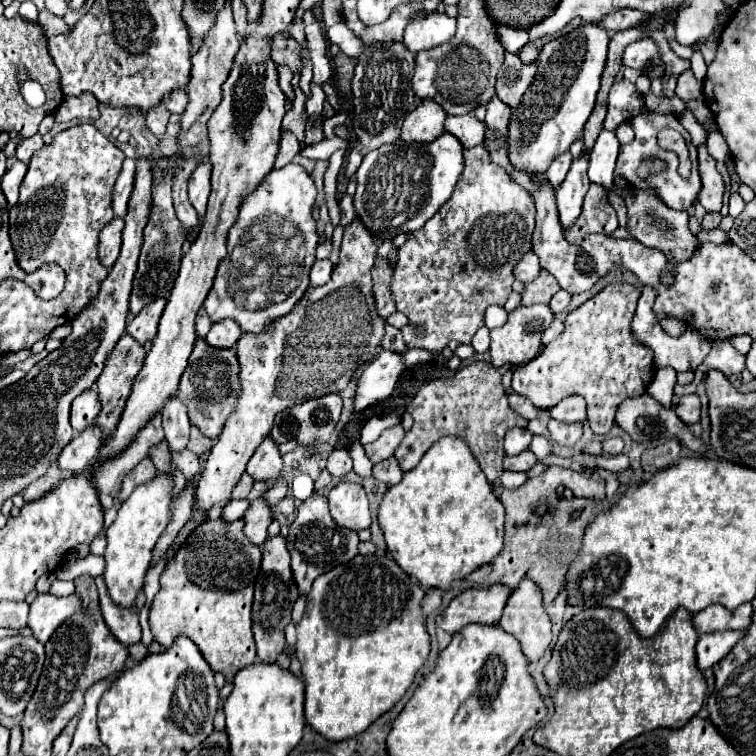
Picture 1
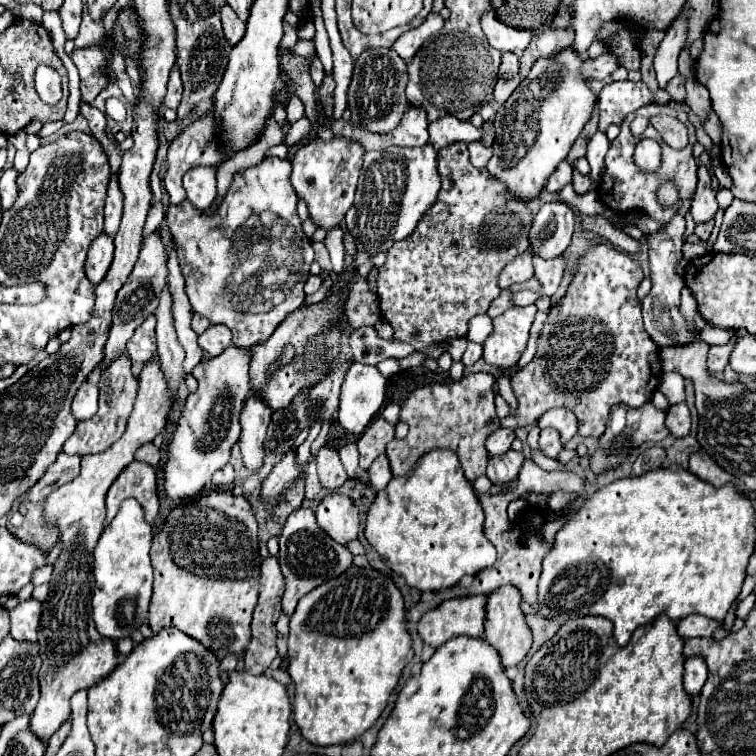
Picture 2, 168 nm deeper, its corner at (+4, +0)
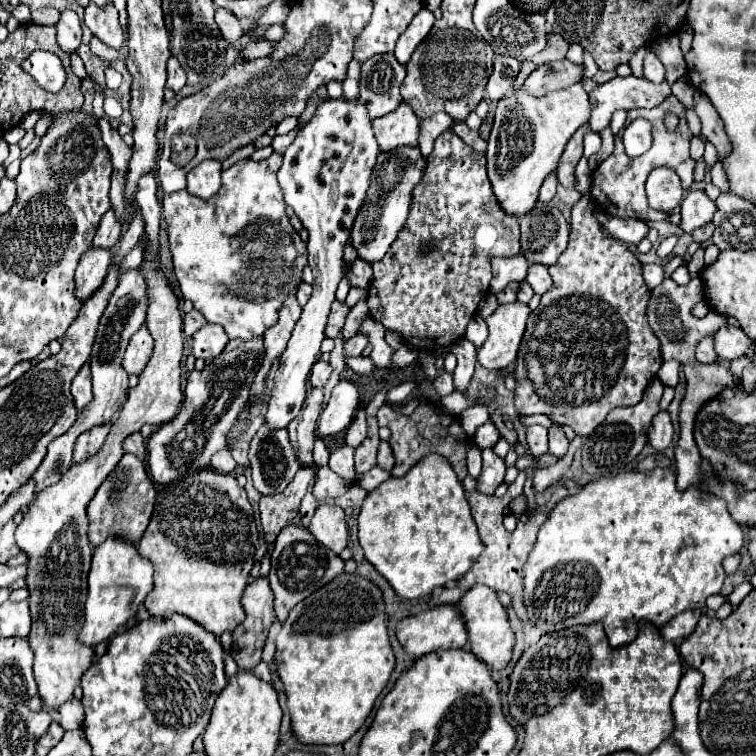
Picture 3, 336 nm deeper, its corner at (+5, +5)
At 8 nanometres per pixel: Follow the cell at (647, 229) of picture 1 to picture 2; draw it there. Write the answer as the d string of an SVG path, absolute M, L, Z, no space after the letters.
M676 214L674 218L666 224L664 230L650 234L648 236L648 246L650 246L650 266L652 266L652 296L646 296L642 300L642 316L644 316L644 326L646 332L652 336L652 340L664 348L664 346L682 346L688 342L694 342L696 338L706 342L706 344L722 344L728 342L734 336L734 330L724 330L724 328L711 326L707 324L698 336L694 336L688 326L686 326L686 318L680 314L680 290L684 288L684 280L674 272L676 262L682 258L682 234L684 234L684 218L680 214Z

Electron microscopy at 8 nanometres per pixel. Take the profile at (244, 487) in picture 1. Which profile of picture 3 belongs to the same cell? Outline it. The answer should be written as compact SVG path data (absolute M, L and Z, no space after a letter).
M219 451L213 455L211 459L211 469L219 471L219 473L231 473L235 469L235 461L231 457L229 451Z

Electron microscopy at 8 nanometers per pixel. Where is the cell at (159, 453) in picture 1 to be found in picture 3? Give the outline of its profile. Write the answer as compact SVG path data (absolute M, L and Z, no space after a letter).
M133 433L131 437L127 437L127 441L123 443L123 449L125 449L125 453L137 455L139 459L147 457L147 445L145 445L145 439L141 433Z

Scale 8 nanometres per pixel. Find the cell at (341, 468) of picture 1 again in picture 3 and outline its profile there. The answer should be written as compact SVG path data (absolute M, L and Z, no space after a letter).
M323 465L317 469L317 481L313 485L313 495L317 501L323 501L327 497L339 497L349 489L349 483L339 477L335 471L331 471L329 465Z

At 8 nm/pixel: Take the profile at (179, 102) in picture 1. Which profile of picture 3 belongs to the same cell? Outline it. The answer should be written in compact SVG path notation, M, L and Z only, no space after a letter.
M175 57L169 59L169 63L167 63L167 73L169 73L169 77L167 77L167 87L177 93L177 91L185 85L185 71L181 69L181 65L179 65L179 61L177 61Z

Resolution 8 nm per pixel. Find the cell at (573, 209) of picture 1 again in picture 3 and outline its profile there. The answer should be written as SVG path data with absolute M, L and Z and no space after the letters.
M533 209L519 217L521 251L529 263L555 265L567 249L569 227L559 209Z

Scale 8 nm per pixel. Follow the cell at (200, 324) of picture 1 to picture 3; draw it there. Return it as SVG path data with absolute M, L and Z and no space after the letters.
M193 309L193 311L189 311L189 313L183 315L183 333L185 333L187 339L189 339L189 337L193 337L193 333L199 331L205 323L207 323L205 317L203 317L199 311Z

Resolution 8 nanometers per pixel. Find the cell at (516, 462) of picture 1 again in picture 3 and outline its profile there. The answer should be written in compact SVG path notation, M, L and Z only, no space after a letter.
M483 449L483 471L477 479L479 491L485 495L493 495L495 489L503 483L505 479L505 459L501 459L493 449Z

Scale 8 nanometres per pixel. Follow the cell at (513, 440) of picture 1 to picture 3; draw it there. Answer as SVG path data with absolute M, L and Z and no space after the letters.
M491 421L485 423L485 425L481 425L481 427L477 429L477 433L475 433L475 443L477 443L481 449L493 447L499 439L501 439L501 435L499 435L497 427L495 427Z

